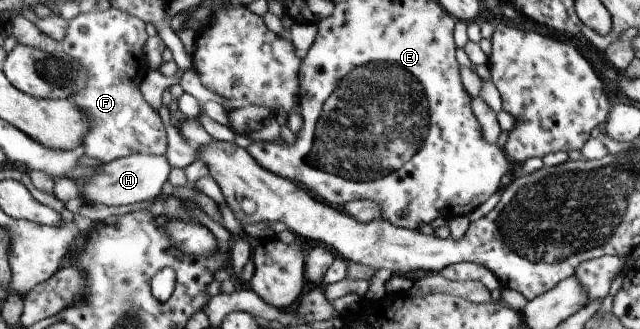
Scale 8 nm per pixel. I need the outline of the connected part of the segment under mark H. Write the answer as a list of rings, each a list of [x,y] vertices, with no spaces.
[[[132,154],[114,162],[101,164],[88,178],[80,178],[76,183],[81,187],[83,199],[89,203],[103,203],[112,207],[117,205],[132,205],[132,203],[144,203],[158,198],[168,177],[172,166],[167,156],[155,156],[154,154]]]

